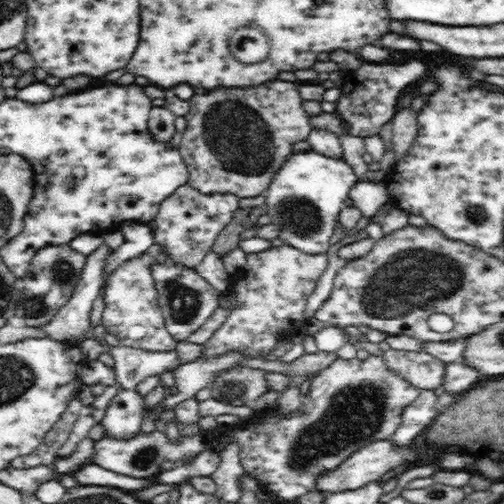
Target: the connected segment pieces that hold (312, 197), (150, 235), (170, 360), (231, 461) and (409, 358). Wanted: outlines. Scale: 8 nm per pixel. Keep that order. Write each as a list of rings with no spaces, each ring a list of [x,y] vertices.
[[[312,148],[293,152],[282,164],[279,172],[276,172],[270,187],[264,193],[264,215],[269,218],[270,223],[278,227],[276,237],[284,243],[311,255],[324,254],[330,248],[329,240],[338,224],[340,211],[345,207],[344,200],[348,198],[348,190],[359,181],[352,168],[349,168],[343,159],[324,156]]]
[[[132,221],[122,224],[118,229],[123,234],[124,242],[108,258],[105,274],[108,275],[122,262],[140,256],[154,245],[154,233],[150,222]]]
[[[107,345],[107,348],[116,364],[114,372],[118,385],[125,389],[134,389],[148,376],[161,375],[166,368],[175,369],[179,365],[176,351],[150,352],[124,345]]]
[[[234,439],[228,441],[225,449],[220,454],[221,463],[210,474],[217,486],[214,495],[224,503],[238,502],[240,494],[242,494],[238,476],[242,476],[245,470],[239,462],[238,452],[240,452],[238,443],[234,443]]]
[[[384,347],[384,364],[420,390],[432,391],[442,384],[446,363],[422,351],[394,350]]]

